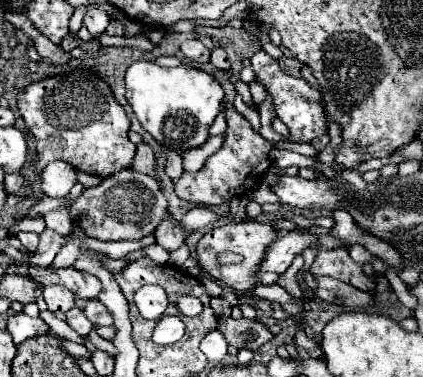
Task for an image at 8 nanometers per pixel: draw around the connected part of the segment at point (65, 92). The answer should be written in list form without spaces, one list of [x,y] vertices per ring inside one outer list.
[[[78,67],[70,73],[52,75],[52,77],[30,83],[18,93],[18,111],[22,113],[26,127],[32,131],[36,139],[36,153],[38,153],[36,173],[40,173],[44,165],[48,165],[50,161],[60,159],[60,161],[70,163],[74,169],[106,177],[114,171],[130,167],[130,161],[136,153],[136,145],[128,139],[130,119],[124,107],[116,101],[110,85],[98,73],[90,71],[88,67]]]

